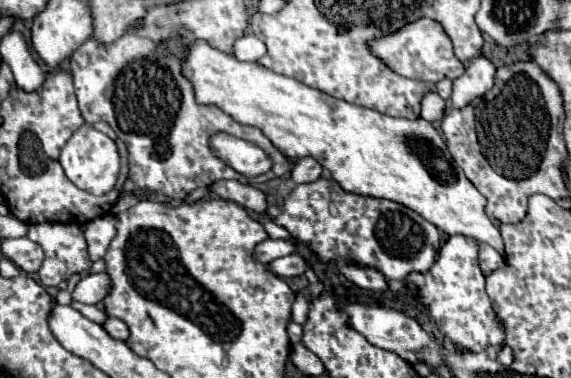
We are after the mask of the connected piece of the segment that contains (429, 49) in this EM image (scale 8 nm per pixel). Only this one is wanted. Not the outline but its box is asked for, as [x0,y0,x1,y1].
[367,18,465,82]

